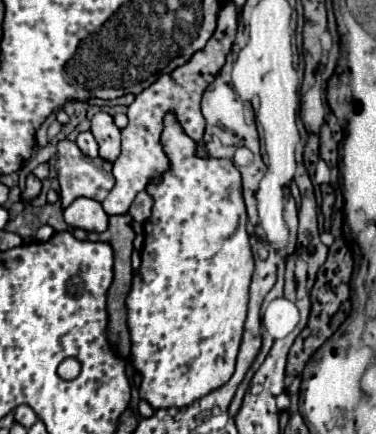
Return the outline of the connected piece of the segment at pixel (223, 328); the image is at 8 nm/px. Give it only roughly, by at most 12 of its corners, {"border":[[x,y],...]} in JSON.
{"border":[[175,113],[125,299],[141,399],[225,385],[253,253],[241,173]]}

